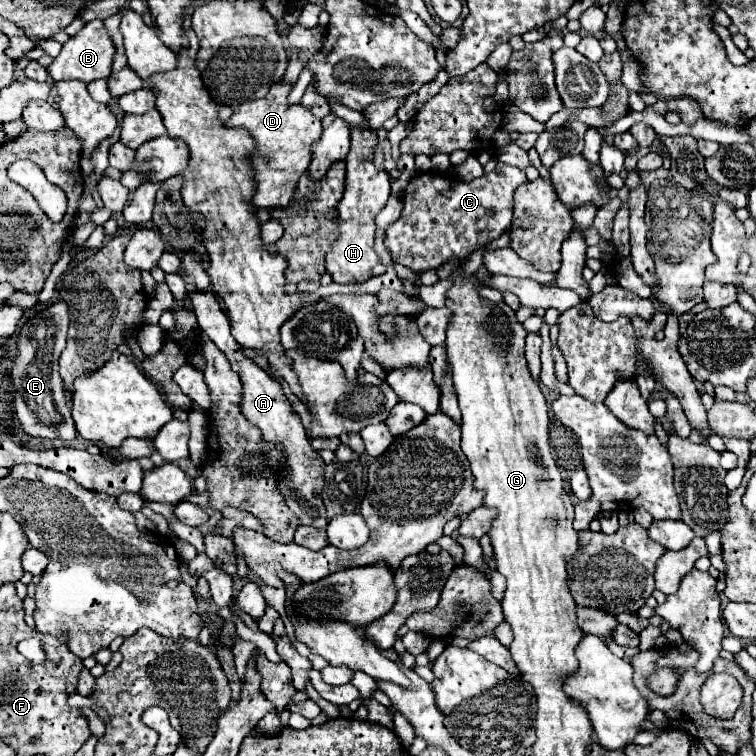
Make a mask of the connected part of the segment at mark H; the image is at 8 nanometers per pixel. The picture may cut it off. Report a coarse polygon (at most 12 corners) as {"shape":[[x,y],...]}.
{"shape":[[352,128],[338,238],[326,272],[366,282],[386,266],[374,250],[390,176],[374,166],[374,130]]}

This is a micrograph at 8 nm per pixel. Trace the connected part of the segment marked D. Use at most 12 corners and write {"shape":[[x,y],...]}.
{"shape":[[278,82],[226,128],[256,142],[252,204],[290,204],[322,124]]}

